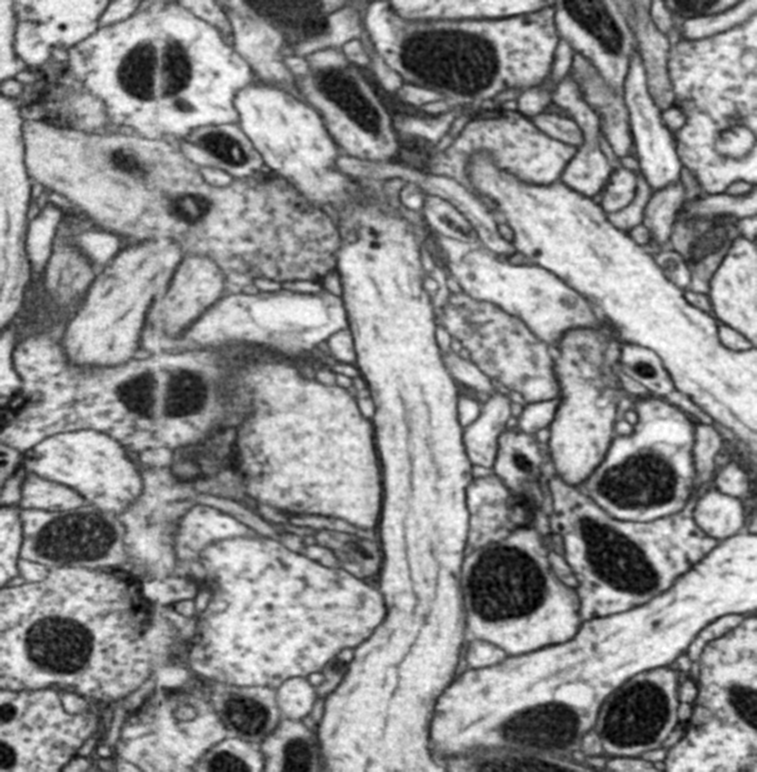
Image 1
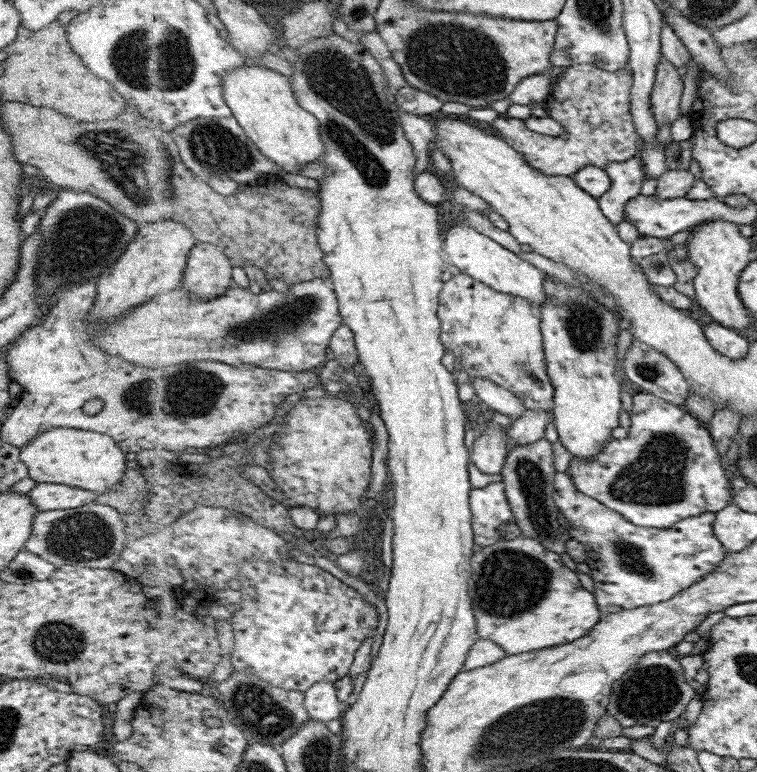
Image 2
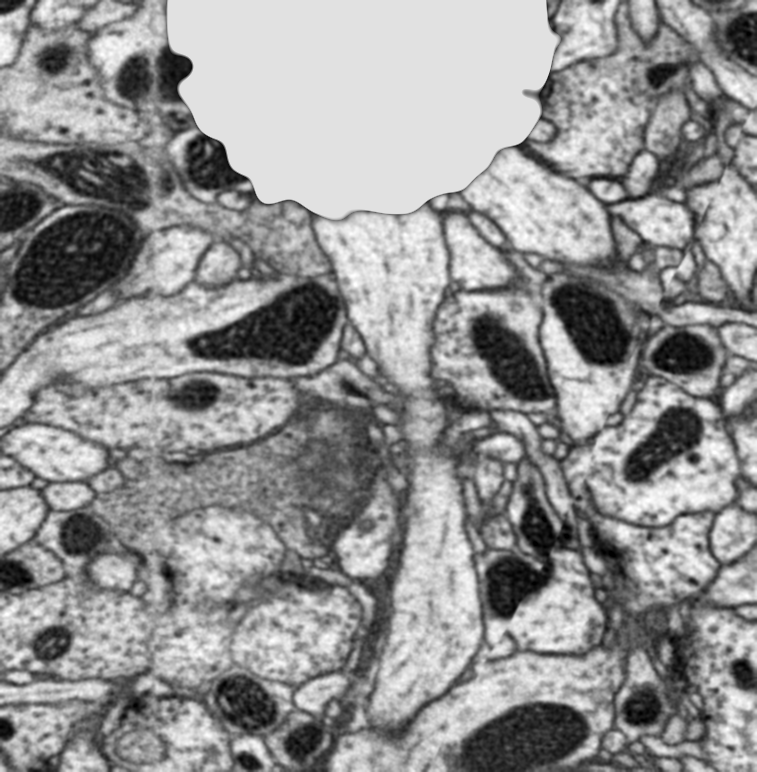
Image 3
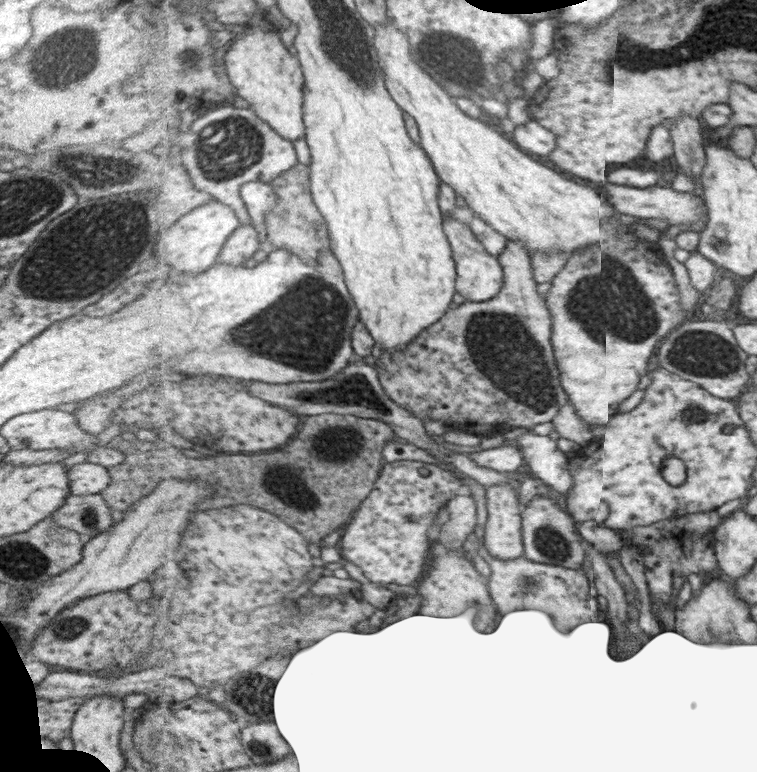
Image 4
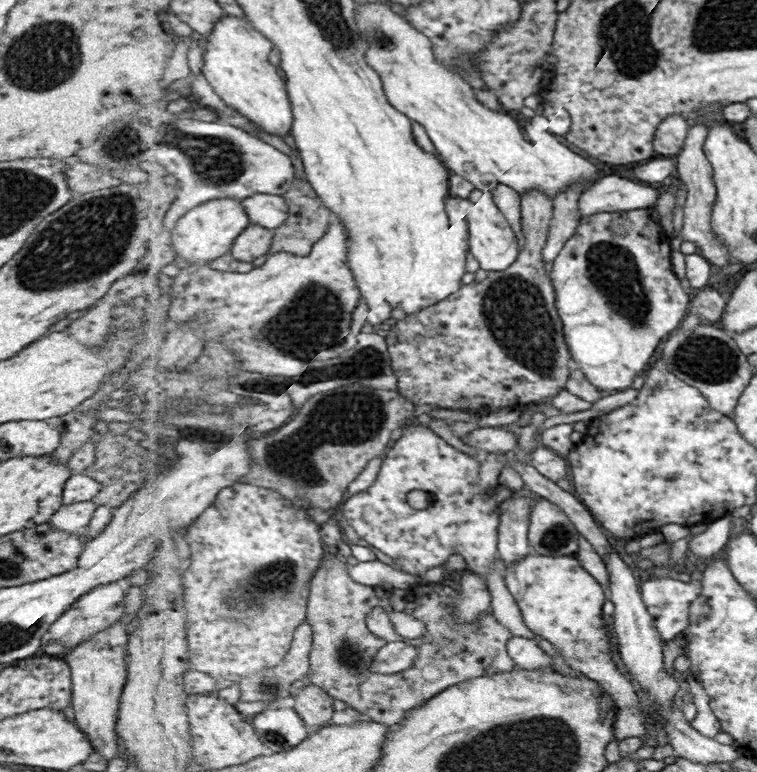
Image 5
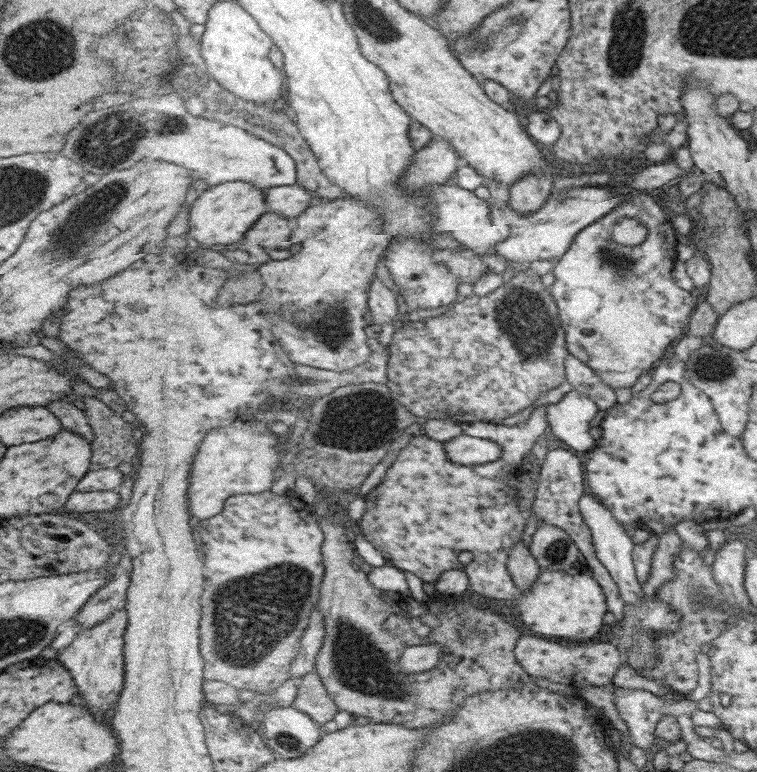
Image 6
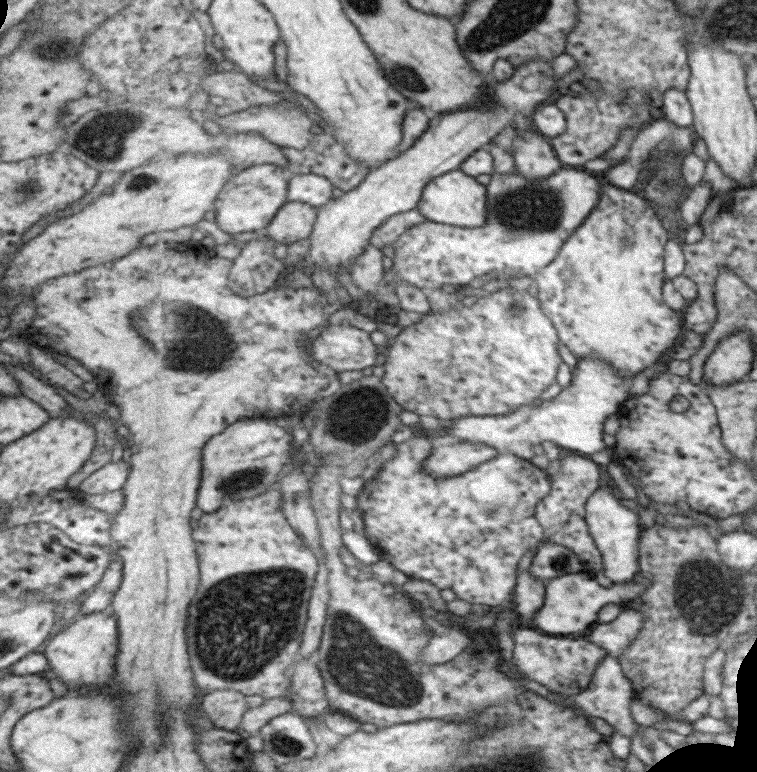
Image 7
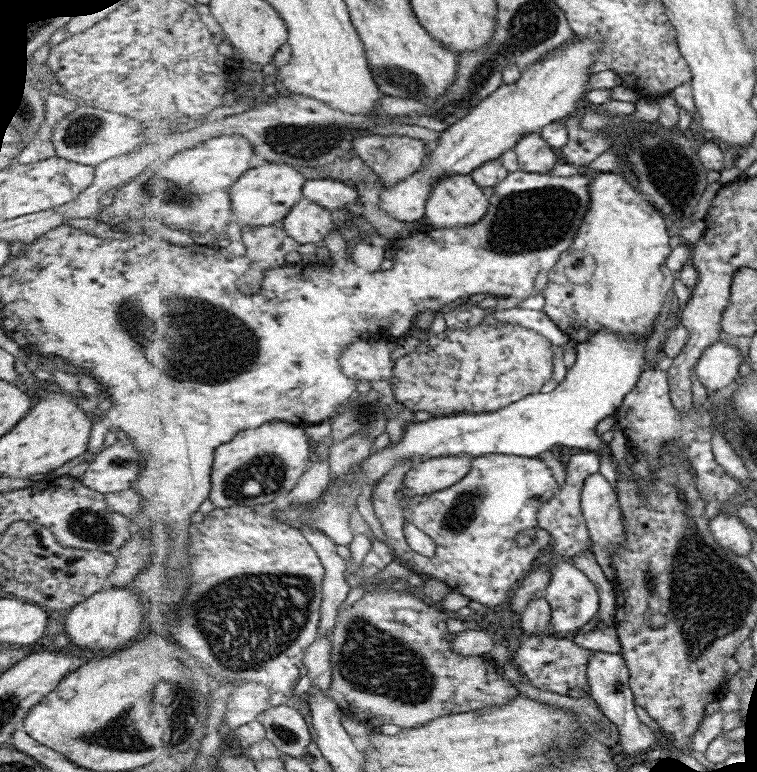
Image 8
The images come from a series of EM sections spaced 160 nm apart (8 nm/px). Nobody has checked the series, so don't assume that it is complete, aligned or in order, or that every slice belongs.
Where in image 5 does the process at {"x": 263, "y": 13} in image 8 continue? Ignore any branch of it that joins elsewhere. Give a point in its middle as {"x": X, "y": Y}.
{"x": 236, "y": 60}

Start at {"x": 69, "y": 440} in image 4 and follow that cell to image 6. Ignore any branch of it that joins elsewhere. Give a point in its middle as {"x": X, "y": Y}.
{"x": 19, "y": 426}

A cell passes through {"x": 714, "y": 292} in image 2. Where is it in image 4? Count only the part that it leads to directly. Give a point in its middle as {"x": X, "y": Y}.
{"x": 746, "y": 229}

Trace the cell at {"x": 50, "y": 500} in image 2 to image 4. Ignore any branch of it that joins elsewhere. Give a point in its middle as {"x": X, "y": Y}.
{"x": 86, "y": 479}

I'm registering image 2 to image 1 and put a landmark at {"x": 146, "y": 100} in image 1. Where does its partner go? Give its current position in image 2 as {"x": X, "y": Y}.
{"x": 141, "y": 90}

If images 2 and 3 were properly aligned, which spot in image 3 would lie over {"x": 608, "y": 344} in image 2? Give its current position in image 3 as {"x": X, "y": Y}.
{"x": 612, "y": 356}

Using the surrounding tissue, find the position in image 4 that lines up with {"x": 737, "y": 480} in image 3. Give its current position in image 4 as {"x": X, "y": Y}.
{"x": 742, "y": 473}

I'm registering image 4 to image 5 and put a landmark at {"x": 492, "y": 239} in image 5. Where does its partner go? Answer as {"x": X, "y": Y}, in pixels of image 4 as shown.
{"x": 479, "y": 268}

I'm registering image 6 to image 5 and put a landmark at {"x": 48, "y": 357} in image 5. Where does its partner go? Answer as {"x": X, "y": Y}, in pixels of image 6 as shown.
{"x": 62, "y": 349}

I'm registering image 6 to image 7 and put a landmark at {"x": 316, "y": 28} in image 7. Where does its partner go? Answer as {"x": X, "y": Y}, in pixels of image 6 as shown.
{"x": 315, "y": 37}

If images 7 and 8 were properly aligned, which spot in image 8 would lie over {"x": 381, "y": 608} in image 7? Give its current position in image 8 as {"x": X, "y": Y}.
{"x": 383, "y": 608}

